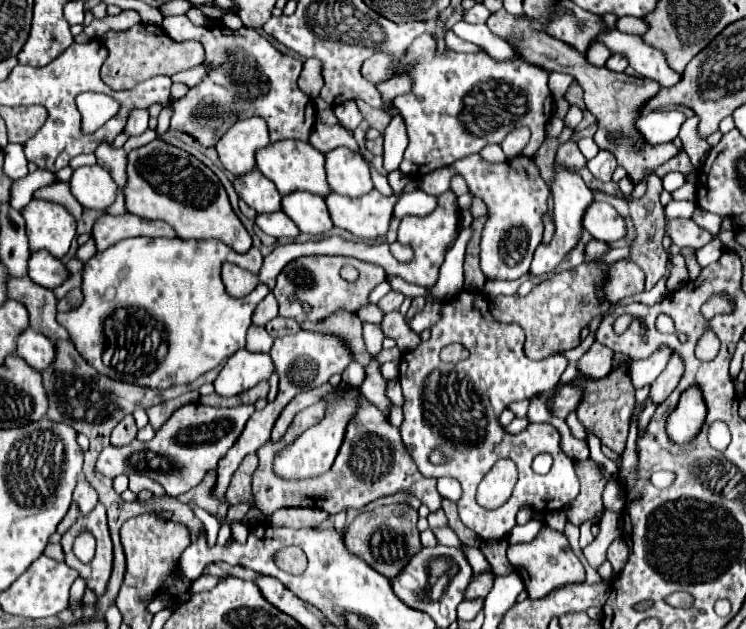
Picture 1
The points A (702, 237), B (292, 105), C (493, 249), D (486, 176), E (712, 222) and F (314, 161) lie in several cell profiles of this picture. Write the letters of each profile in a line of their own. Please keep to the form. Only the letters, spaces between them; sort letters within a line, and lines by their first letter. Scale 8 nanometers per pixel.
A
B
C D
E
F

